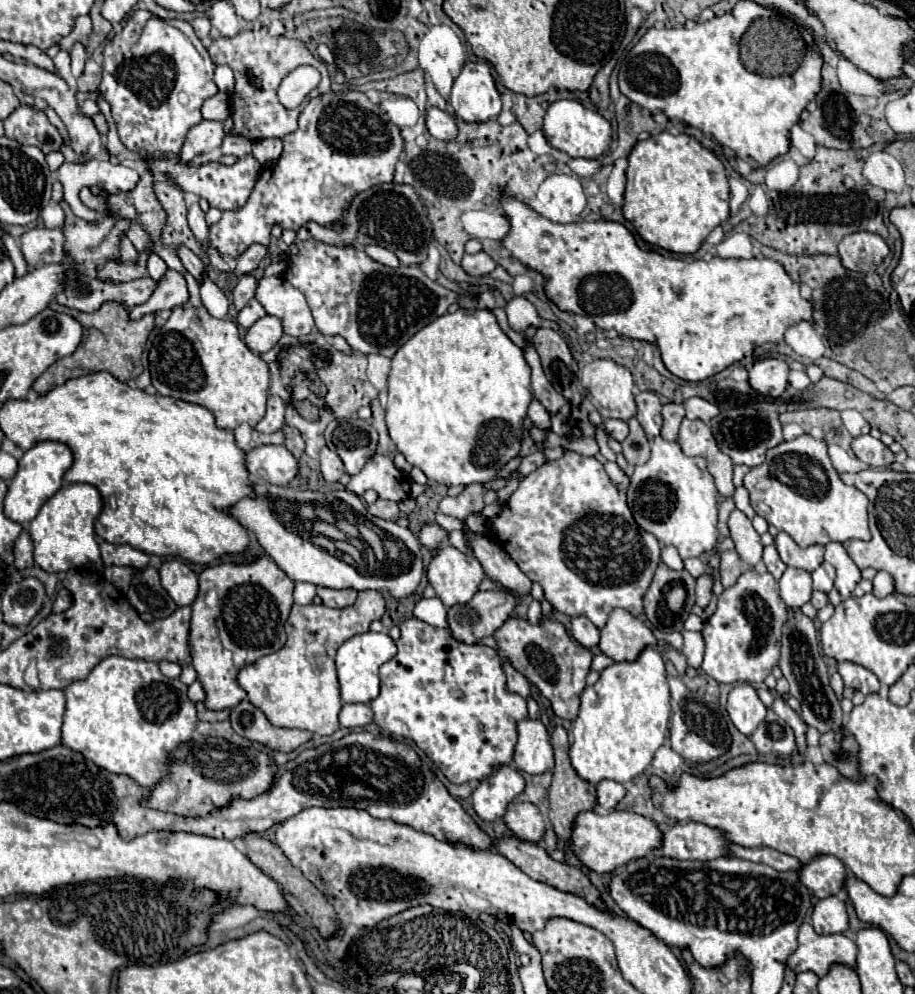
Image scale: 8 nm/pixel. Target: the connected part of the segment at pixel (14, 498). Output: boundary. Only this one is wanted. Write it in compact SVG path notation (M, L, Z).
M40 442L32 446L18 460L18 472L8 484L8 494L4 498L4 514L22 526L30 524L36 518L42 504L62 488L62 476L70 466L72 466L72 452L66 444Z

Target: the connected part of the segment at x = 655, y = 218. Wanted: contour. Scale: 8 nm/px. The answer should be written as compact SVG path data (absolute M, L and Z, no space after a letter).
M660 132L650 136L648 140L636 142L628 156L628 170L626 170L626 192L624 192L624 218L634 226L640 238L652 246L660 246L668 252L678 254L694 254L706 236L720 226L730 214L728 210L728 178L724 172L724 164L700 142L696 142L688 134L670 134Z

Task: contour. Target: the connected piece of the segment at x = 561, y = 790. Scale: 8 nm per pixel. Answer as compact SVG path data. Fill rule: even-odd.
M556 726L554 732L552 732L552 748L554 748L554 774L552 774L552 784L548 788L548 818L554 826L554 832L558 834L560 840L568 840L570 838L570 830L572 830L572 822L576 818L578 812L582 810L590 810L596 802L596 788L592 782L586 782L582 780L576 770L572 768L570 764L570 758L568 758L568 748L570 748L570 742L568 742L568 734L562 726Z

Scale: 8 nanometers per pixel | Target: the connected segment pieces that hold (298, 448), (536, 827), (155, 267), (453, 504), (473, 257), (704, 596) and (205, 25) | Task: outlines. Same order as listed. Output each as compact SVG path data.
M286 424L282 432L284 432L284 446L292 452L294 458L300 458L304 454L304 446L306 446L300 432L296 428L292 428L290 424Z
M510 802L502 820L516 838L526 840L526 842L542 842L544 816L534 804Z
M152 252L150 256L148 256L148 272L150 272L150 276L156 280L156 278L162 278L164 276L164 270L168 268L166 264L164 264L164 260L156 254L156 252Z
M470 484L470 486L466 486L466 490L460 496L442 498L440 512L454 516L454 518L460 518L460 520L464 520L472 512L480 512L484 508L482 490L484 490L484 484Z
M486 252L464 254L462 268L472 276L484 276L484 274L490 274L496 268L496 262Z
M708 574L696 578L696 604L700 608L706 608L708 602L710 602L710 598L712 598L712 584L714 584L714 580Z
M206 16L194 18L190 24L192 24L192 28L196 30L196 36L198 36L198 38L206 38L206 36L208 36L208 32L210 32L210 22L208 22Z

